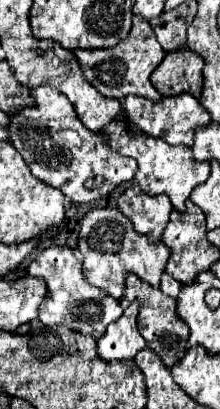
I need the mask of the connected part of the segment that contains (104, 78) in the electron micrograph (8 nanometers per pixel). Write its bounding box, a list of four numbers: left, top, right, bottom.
[76,16,166,102]

